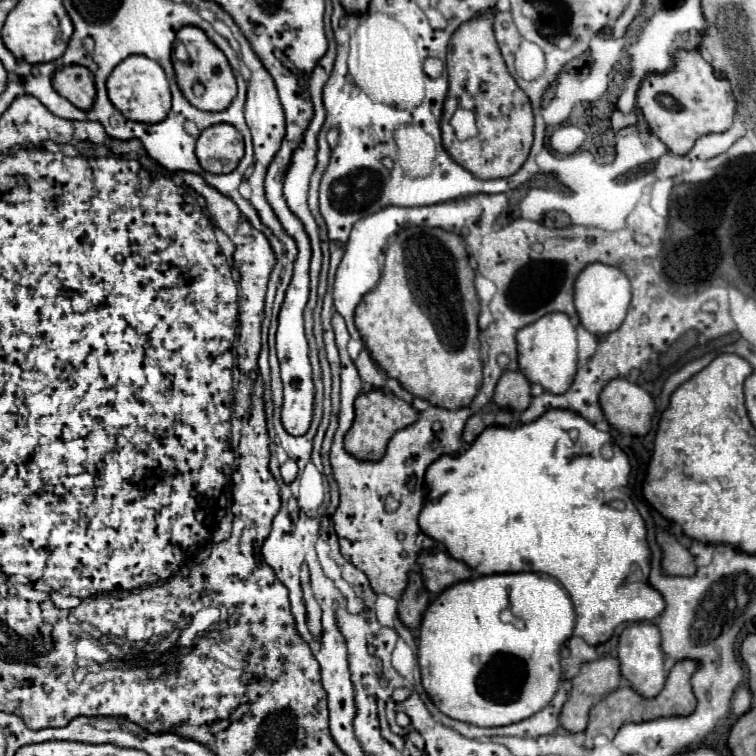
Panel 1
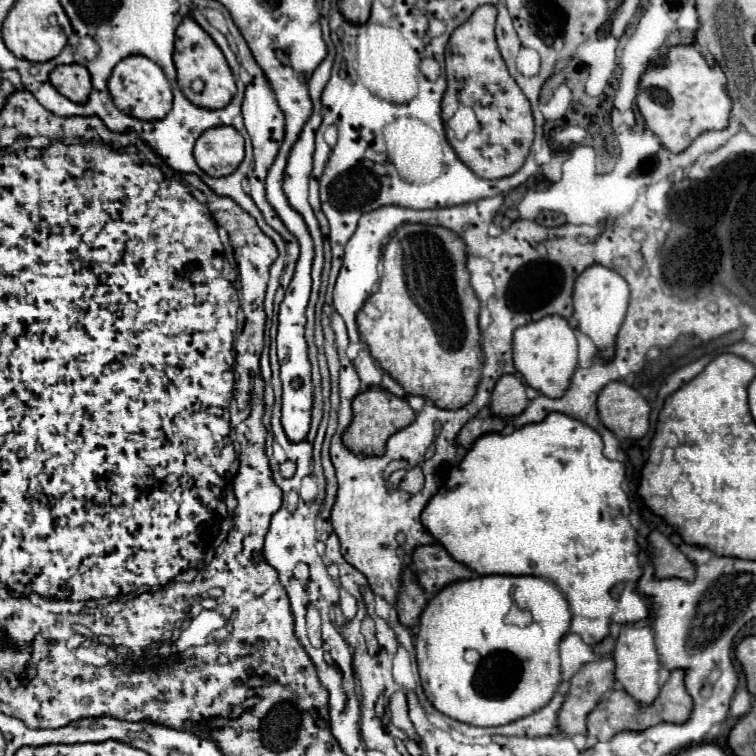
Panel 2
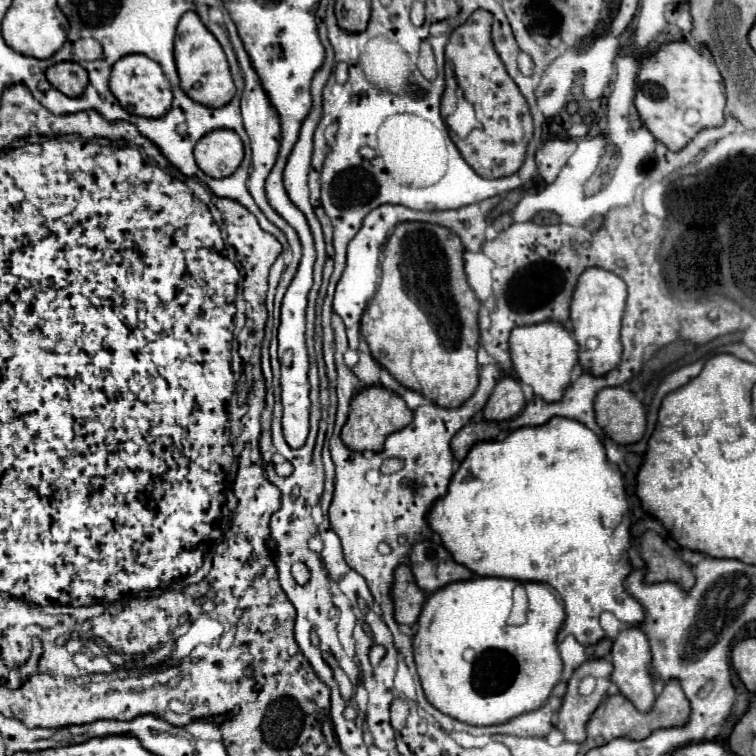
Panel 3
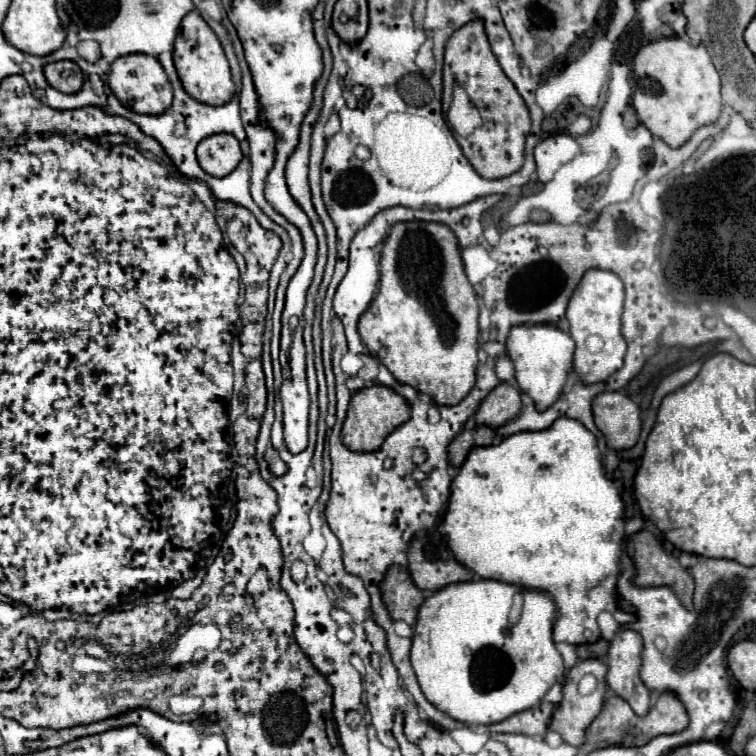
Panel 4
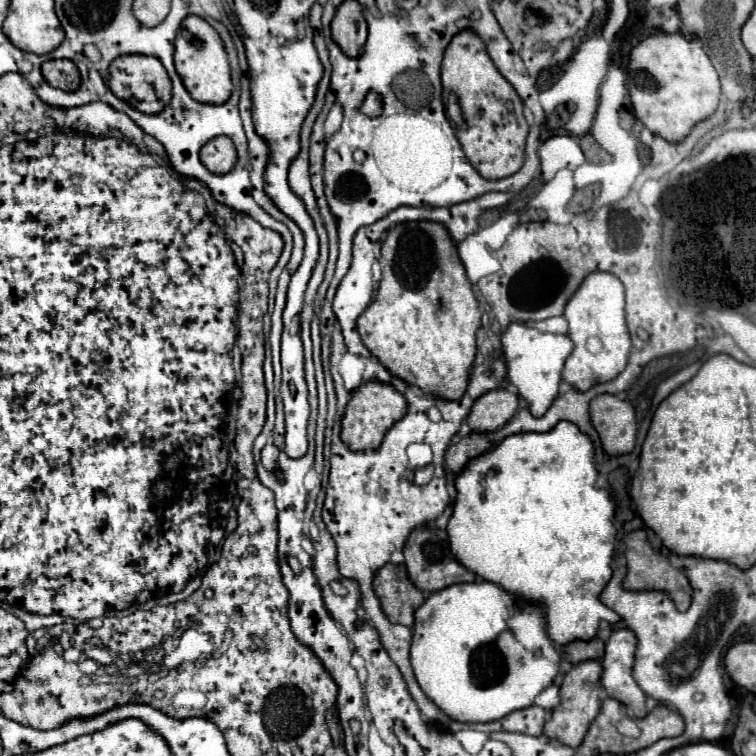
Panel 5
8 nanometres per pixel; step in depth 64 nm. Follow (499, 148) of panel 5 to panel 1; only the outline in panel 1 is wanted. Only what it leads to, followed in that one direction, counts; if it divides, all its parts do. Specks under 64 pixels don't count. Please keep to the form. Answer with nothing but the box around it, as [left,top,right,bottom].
[442,12,534,180]

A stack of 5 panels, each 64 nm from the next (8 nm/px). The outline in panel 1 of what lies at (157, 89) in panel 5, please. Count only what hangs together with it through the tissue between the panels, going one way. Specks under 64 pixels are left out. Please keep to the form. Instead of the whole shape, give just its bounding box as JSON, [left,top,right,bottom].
[108,56,170,124]

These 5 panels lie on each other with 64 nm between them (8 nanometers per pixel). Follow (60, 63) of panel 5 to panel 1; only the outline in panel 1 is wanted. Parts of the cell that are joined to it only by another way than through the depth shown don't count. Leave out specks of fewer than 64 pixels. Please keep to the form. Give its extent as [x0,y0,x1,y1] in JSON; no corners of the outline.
[52,66,96,110]

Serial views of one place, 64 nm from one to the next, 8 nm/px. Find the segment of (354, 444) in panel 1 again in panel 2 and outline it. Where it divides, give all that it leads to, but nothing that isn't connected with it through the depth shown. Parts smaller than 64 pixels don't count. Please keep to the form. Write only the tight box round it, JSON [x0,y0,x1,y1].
[342,388,416,456]

